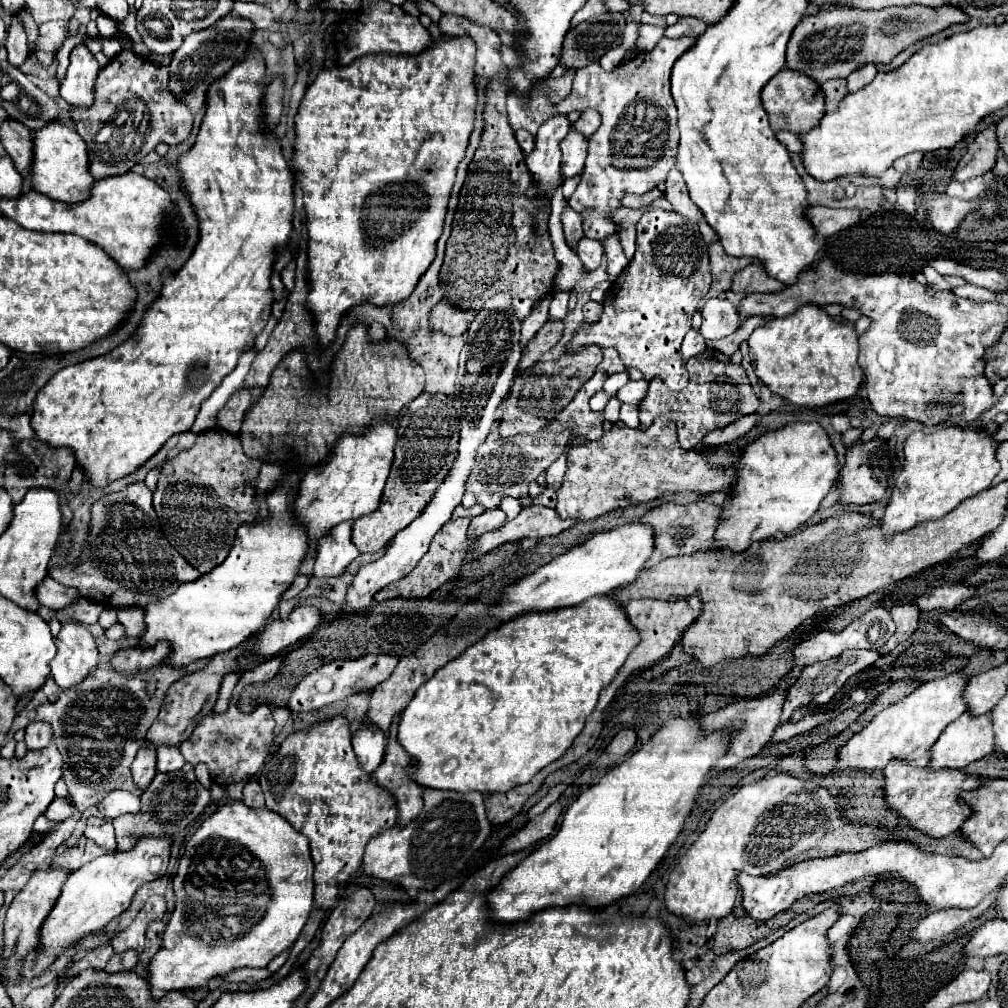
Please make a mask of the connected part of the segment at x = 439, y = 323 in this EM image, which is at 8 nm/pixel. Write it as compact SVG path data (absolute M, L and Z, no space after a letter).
M439 302L429 314L429 330L441 332L447 336L459 336L467 332L469 324L473 322L473 314L465 314L447 302Z

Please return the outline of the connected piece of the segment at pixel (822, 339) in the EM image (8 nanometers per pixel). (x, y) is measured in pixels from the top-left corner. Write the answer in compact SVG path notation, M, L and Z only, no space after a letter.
M807 304L807 306L801 306L791 316L765 320L763 326L753 330L753 334L747 342L749 342L751 364L753 364L759 380L771 392L779 394L781 398L787 398L789 402L793 402L797 406L813 408L813 406L825 406L825 404L839 402L839 400L849 400L857 394L857 390L863 382L863 370L857 364L857 356L859 356L857 338L859 338L859 334L855 330L855 322L833 318L821 306Z

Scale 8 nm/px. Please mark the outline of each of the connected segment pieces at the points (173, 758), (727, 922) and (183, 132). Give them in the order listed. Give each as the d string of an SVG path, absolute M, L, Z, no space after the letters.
M161 746L157 748L157 772L175 772L185 764L177 746Z
M729 914L719 920L717 932L713 936L713 950L717 954L731 952L731 950L743 950L757 940L765 938L771 932L767 922L757 922L749 916L735 916Z
M123 48L117 56L113 56L109 60L109 64L95 78L95 88L93 88L95 100L93 100L93 104L91 106L77 106L77 108L71 106L69 108L73 126L75 126L77 134L87 144L89 172L95 180L125 174L137 162L141 162L141 158L145 158L151 150L155 150L155 146L159 142L179 144L189 136L191 126L193 126L193 116L189 114L189 110L185 110L185 106L181 106L181 102L177 102L171 96L171 92L167 88L167 82L169 82L169 72L167 70L169 70L167 66L155 66L147 58L141 58L141 56L133 54L131 48Z

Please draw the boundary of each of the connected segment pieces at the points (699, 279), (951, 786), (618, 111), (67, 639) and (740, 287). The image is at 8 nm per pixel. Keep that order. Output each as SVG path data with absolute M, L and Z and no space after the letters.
M651 210L637 222L637 252L629 266L617 276L611 290L603 300L603 314L597 322L583 322L571 342L567 352L577 352L583 346L597 344L601 348L615 348L627 368L637 368L643 372L645 380L659 376L669 390L683 390L687 386L687 368L681 354L681 342L691 330L691 316L699 308L711 284L707 244L699 234L699 226L681 218L677 212Z
M899 758L891 760L891 762L885 766L883 774L885 774L885 796L887 796L889 806L891 806L893 810L897 810L899 816L907 818L913 828L923 830L927 836L933 836L933 838L945 838L945 836L949 836L949 834L953 834L953 832L957 832L957 830L961 828L961 824L969 818L969 814L973 814L973 810L969 808L967 802L963 802L963 800L959 798L959 794L961 794L963 790L975 790L975 788L979 788L979 786L985 782L981 776L967 774L967 772L961 770L961 768L931 770L929 766L923 766L923 768L911 766L907 760L899 760Z
M663 36L655 44L653 50L633 56L631 60L619 64L613 72L605 72L605 70L601 70L601 66L597 62L593 62L593 64L575 72L571 94L555 104L555 110L565 112L565 114L569 114L573 110L595 108L603 118L599 130L589 138L589 152L587 152L585 170L581 174L581 182L579 182L577 190L569 198L569 206L575 212L585 212L587 208L591 210L591 216L583 220L583 232L587 238L599 240L599 238L613 234L617 228L605 216L615 212L617 208L621 208L619 200L621 200L623 192L645 194L651 188L655 188L659 182L663 182L667 178L669 170L673 168L675 156L677 156L677 108L675 108L671 90L669 90L669 74L671 74L673 62L693 42L695 42L695 38L687 38L687 36L685 38L665 38Z
M65 622L55 638L57 654L51 660L51 676L61 688L77 686L99 662L99 652L91 632L77 622Z
M753 262L751 266L739 270L733 276L733 286L731 286L731 290L745 292L745 294L749 294L749 292L779 292L783 288L785 288L785 284L771 278L765 272L761 262Z

